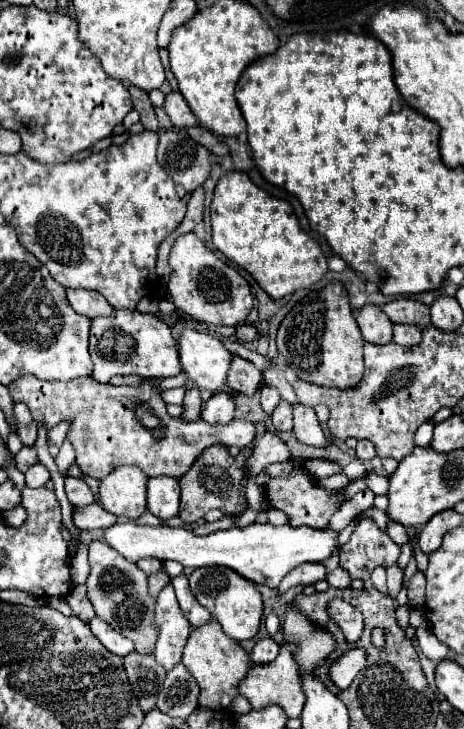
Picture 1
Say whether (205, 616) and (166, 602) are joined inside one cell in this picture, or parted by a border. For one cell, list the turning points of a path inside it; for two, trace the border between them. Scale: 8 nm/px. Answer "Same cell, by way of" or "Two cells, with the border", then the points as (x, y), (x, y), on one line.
Two cells, with the border (170, 582), (174, 587), (181, 611), (192, 628)

